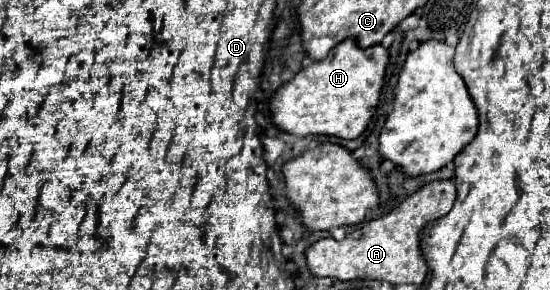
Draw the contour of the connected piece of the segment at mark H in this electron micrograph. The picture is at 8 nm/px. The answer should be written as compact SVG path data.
M343 40L321 62L299 70L287 84L283 84L271 98L271 116L279 130L293 136L337 136L353 140L363 134L371 116L375 114L389 52L377 44L367 50L359 48L355 40Z

